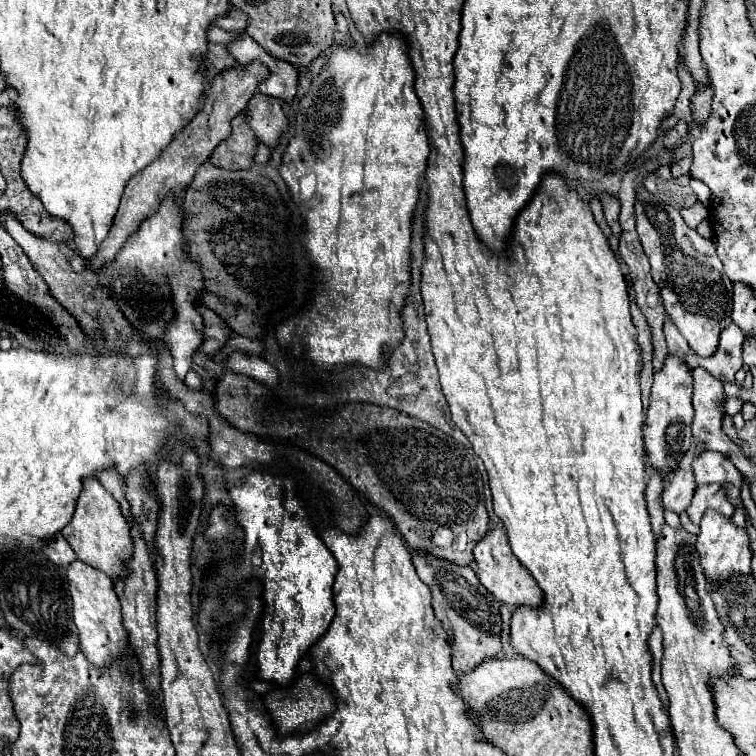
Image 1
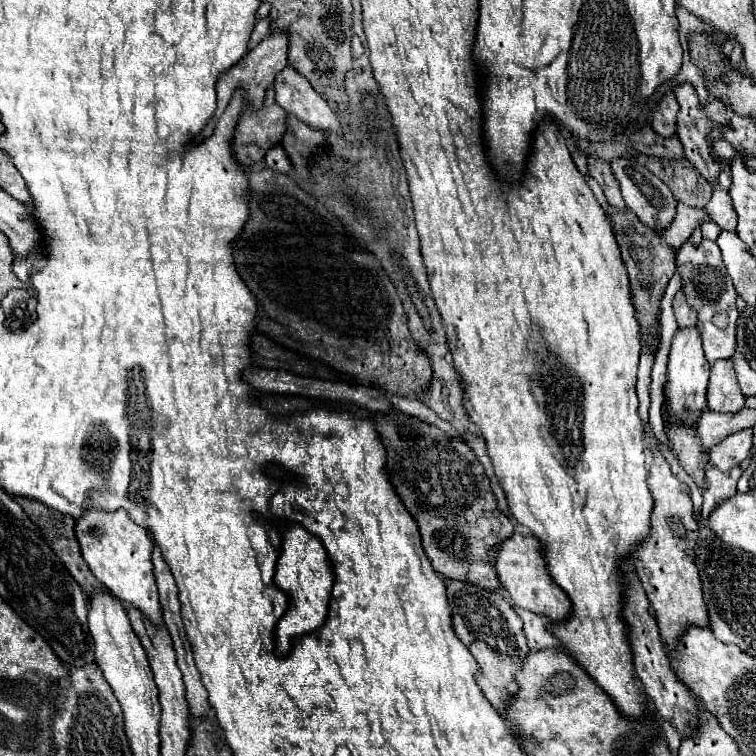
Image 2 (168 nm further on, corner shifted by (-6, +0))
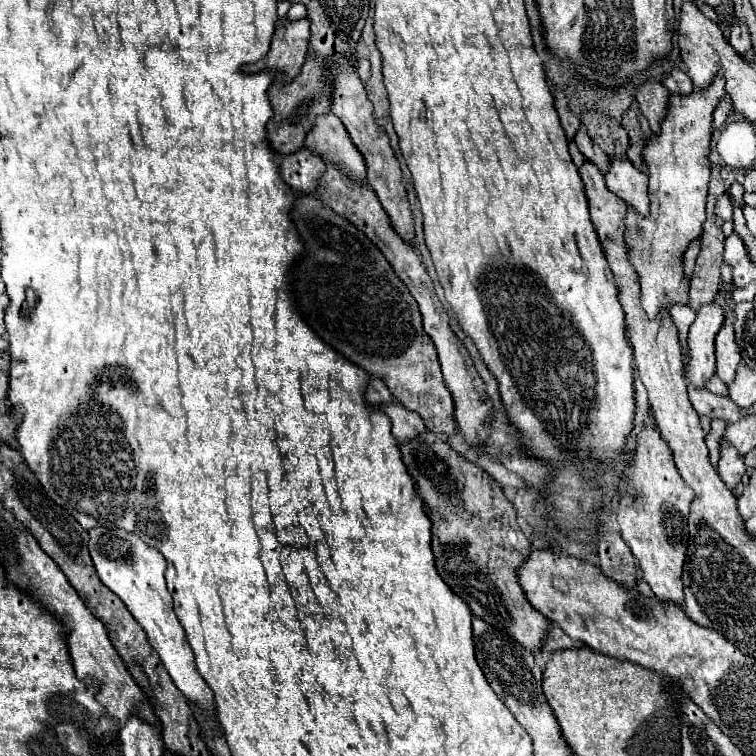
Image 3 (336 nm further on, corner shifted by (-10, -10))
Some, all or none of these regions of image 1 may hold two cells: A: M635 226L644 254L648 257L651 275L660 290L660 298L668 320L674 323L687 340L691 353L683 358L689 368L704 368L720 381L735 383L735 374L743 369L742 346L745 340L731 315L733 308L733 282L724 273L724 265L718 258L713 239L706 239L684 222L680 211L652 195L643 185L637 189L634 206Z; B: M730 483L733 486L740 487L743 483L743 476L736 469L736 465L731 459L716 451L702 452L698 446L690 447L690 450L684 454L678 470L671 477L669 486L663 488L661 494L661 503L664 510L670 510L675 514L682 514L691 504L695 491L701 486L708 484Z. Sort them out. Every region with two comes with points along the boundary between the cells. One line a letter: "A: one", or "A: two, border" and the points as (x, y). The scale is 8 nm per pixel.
A: two, border (732, 320), (719, 334), (717, 346), (713, 353), (707, 356), (700, 356), (692, 352)
B: two, border (702, 452), (690, 464), (692, 476), (697, 487)

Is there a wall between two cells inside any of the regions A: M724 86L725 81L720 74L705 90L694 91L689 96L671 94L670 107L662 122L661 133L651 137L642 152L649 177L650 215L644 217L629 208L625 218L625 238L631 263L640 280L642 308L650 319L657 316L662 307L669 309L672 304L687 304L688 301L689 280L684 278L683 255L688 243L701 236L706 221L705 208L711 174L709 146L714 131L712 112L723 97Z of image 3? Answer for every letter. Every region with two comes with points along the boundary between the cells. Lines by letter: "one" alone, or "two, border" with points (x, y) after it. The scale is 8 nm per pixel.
A: one

